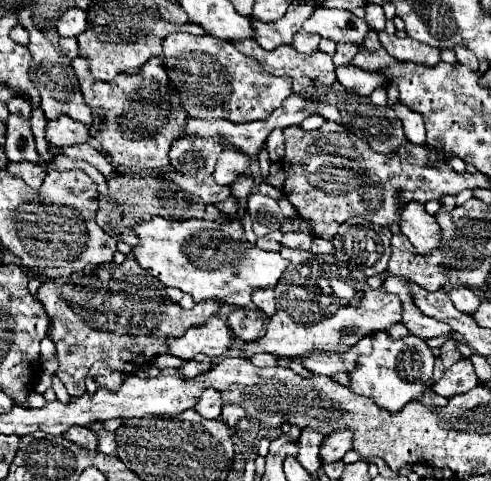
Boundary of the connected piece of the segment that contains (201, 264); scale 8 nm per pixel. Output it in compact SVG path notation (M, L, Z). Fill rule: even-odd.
M153 218L151 222L137 224L133 230L139 234L141 244L133 248L135 260L153 270L153 274L163 282L163 286L179 288L193 296L195 302L201 300L221 300L229 306L243 308L251 302L251 294L257 288L275 288L281 274L289 266L289 260L281 258L279 252L267 252L259 246L251 246L241 236L245 234L239 222L225 220L165 220ZM211 230L211 252L199 254L191 242L199 232Z

